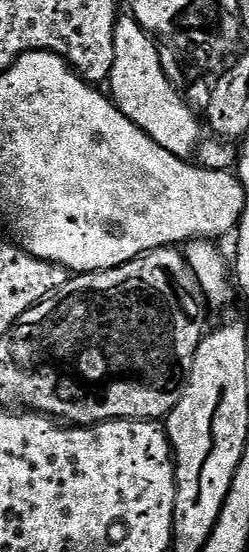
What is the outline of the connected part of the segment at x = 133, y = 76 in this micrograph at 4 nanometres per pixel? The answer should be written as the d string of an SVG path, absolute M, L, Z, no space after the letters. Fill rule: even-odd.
M124 17L116 23L114 68L110 79L111 97L121 112L139 130L146 132L159 146L166 148L166 152L183 160L191 159L202 141L201 119L197 111L184 101L181 91L174 89L166 78L160 63L160 51L157 44L152 43L155 41L148 31L142 29L135 18Z

